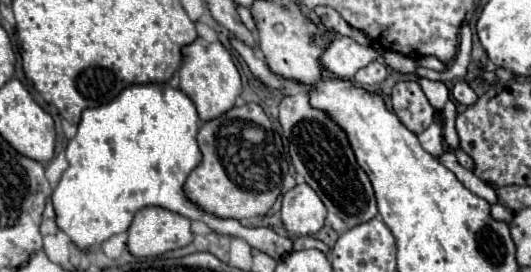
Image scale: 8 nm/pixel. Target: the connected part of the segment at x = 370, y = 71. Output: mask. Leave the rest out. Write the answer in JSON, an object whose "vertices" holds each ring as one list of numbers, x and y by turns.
{"vertices":[[372,62,366,68,358,70,354,76,354,82,362,86,372,86,372,84,382,84,386,78,386,66,380,62]]}

